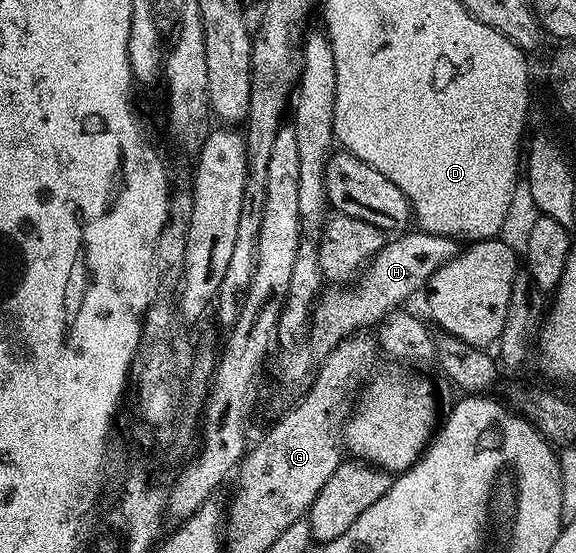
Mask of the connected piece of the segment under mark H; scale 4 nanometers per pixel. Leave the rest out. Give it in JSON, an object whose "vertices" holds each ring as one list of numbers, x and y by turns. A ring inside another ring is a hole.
{"vertices":[[419,229,397,234,393,239,396,239,393,243,392,240,385,242,383,249,373,257,372,262,363,268,359,282,355,285,329,286,317,298,310,320,310,339,311,342,312,339,316,342,317,356,327,355,350,335,375,328,385,315,407,304,404,302,415,291,423,292,432,274,442,269,446,261,454,258,458,250,457,240,453,236,435,235]]}

